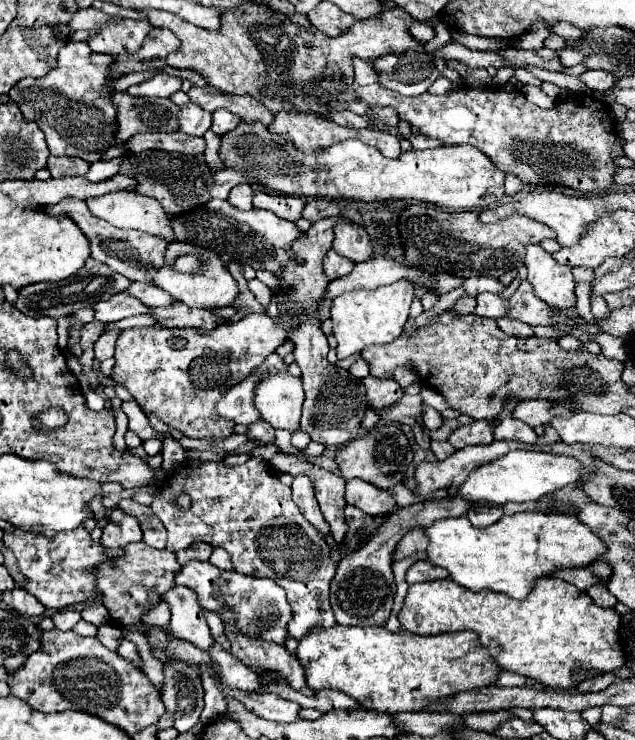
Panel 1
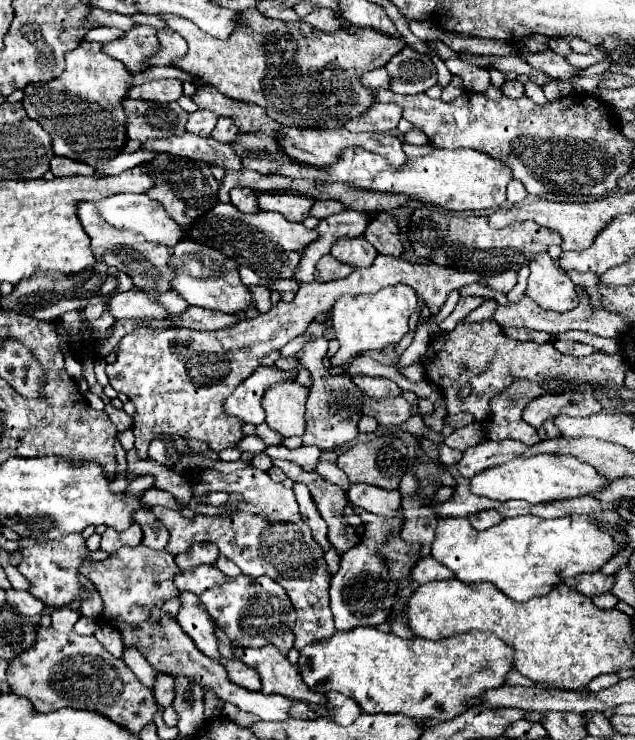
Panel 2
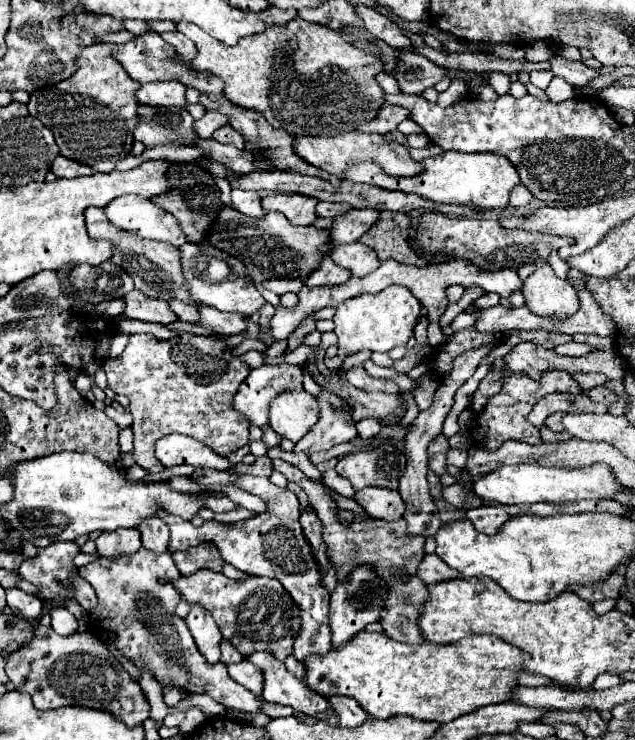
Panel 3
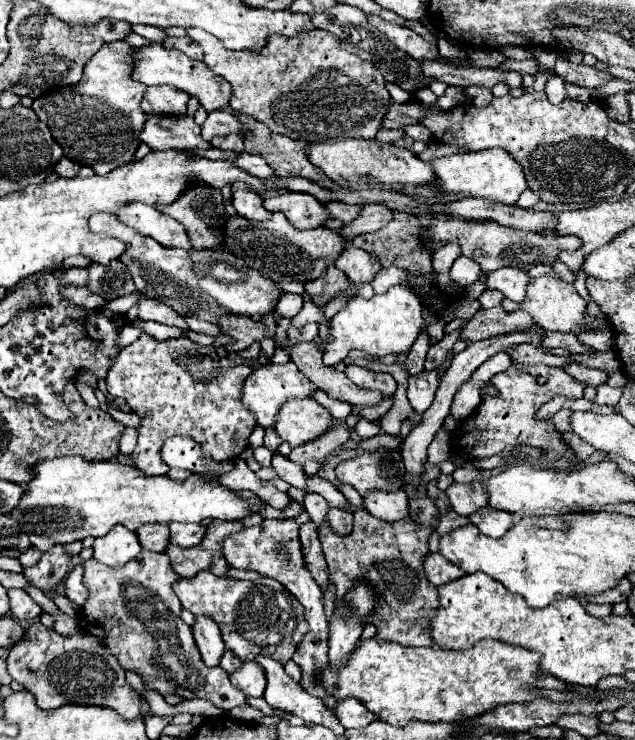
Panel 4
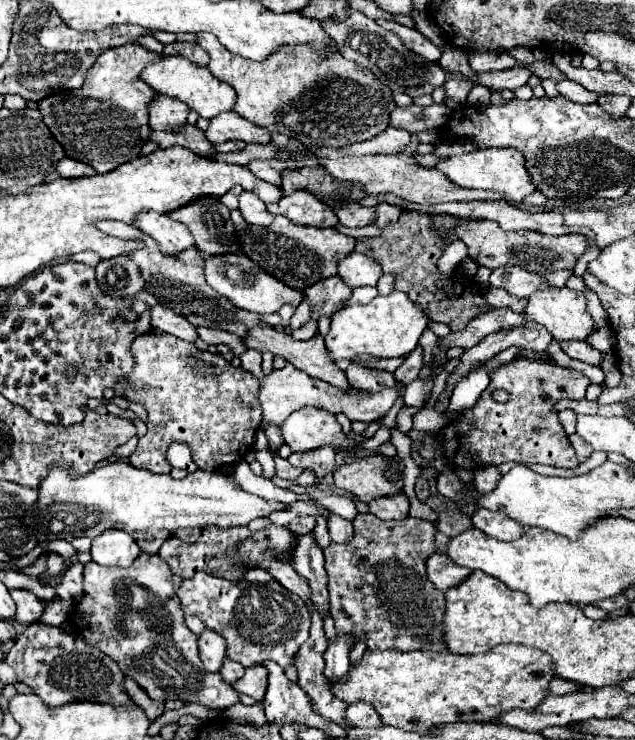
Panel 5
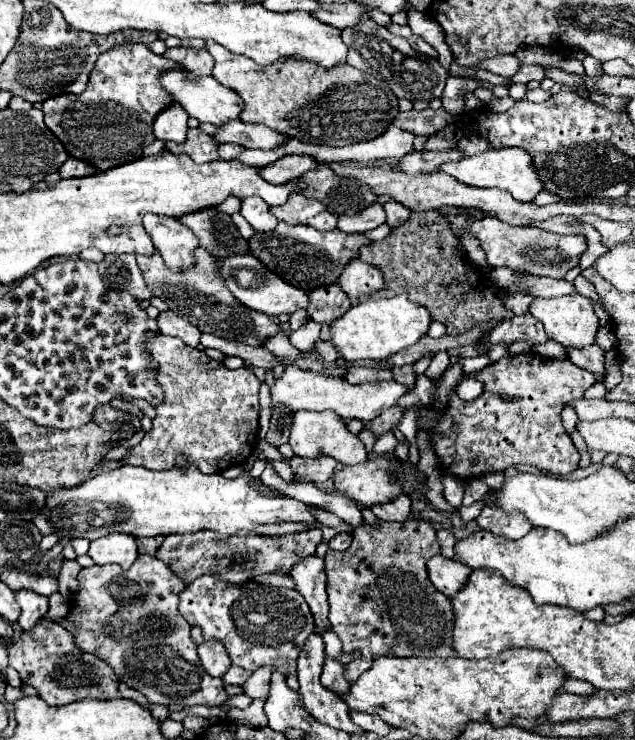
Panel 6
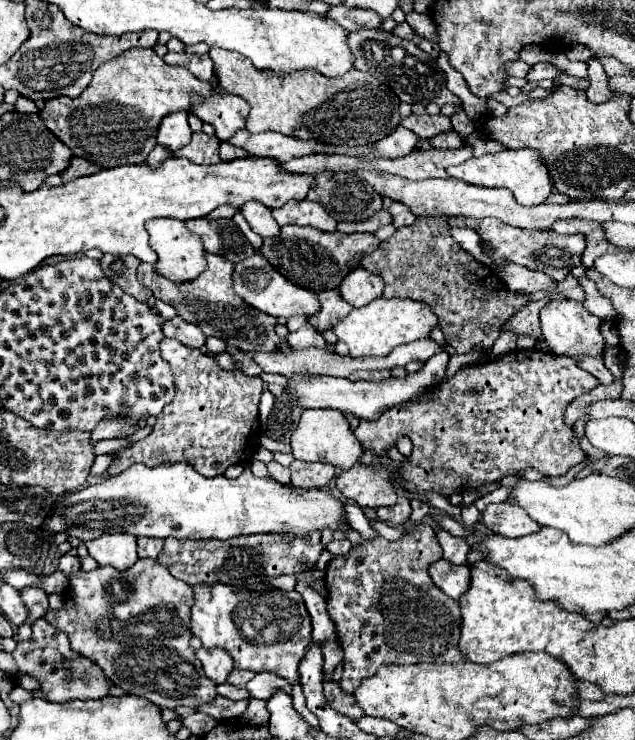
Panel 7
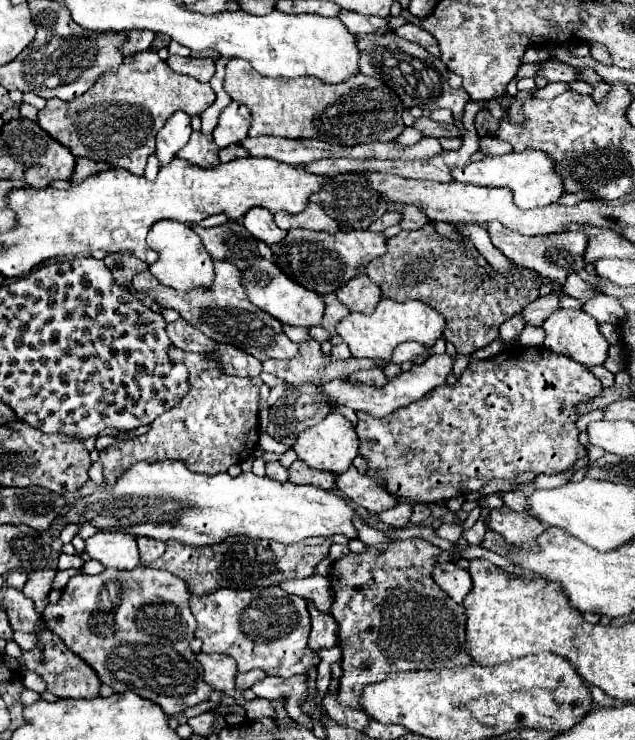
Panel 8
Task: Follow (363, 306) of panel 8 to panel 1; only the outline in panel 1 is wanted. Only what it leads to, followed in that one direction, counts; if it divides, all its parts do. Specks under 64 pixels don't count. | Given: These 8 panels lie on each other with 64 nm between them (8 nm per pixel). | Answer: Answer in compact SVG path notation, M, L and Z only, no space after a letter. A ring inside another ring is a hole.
M340 218L334 224L334 244L332 248L350 258L352 262L364 262L372 254L372 244L366 228L362 224L350 222L346 218Z

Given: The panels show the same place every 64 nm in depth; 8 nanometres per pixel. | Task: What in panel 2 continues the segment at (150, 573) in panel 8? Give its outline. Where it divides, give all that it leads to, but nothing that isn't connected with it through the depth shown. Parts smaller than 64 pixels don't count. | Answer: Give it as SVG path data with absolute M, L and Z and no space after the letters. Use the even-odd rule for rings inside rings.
M144 544L136 548L120 548L110 558L102 562L86 562L80 572L96 586L98 594L104 600L104 620L120 630L124 646L136 646L144 658L158 672L166 672L170 676L192 676L198 684L216 692L224 702L236 704L244 712L256 714L260 720L288 720L292 700L284 700L284 696L266 696L264 692L250 692L232 684L226 676L226 670L218 660L204 656L188 636L180 630L180 626L172 620L172 616L156 616L160 606L178 594L174 586L174 576L180 572L174 556L166 550L152 550Z

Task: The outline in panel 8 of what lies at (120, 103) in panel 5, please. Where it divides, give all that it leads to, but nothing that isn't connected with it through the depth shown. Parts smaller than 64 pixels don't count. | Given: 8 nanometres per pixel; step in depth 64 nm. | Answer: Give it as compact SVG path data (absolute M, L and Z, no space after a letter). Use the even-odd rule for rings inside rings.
M136 52L132 54L130 62L124 62L116 72L104 72L100 80L80 98L72 102L64 100L48 100L46 106L38 112L38 124L60 144L68 146L74 156L84 156L94 162L108 162L114 168L126 168L136 174L144 174L146 160L154 152L154 138L158 130L164 126L164 122L178 110L186 112L188 116L200 116L208 106L214 102L214 92L210 84L198 82L196 78L188 74L178 74L168 68L164 60L158 58L156 52Z

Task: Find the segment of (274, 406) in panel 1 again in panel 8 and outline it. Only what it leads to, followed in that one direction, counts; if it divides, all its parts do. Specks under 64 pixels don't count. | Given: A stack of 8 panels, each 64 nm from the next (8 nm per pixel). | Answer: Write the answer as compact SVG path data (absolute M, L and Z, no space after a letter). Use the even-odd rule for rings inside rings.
M332 410L330 416L324 416L324 420L320 420L320 424L314 424L314 426L306 428L304 432L300 432L292 450L310 468L342 474L352 466L352 460L358 456L358 436L346 418Z

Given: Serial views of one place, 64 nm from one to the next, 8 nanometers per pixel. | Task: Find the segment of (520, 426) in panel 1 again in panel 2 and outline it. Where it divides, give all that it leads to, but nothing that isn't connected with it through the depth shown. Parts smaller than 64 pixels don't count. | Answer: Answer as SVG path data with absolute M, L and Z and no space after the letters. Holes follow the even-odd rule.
M516 380L510 388L506 388L500 396L496 396L492 404L492 414L484 422L490 440L520 440L528 446L538 442L538 432L522 420L524 406L534 398L534 394L542 394L546 390L554 390L558 380L552 380L546 386L532 384L528 380Z

